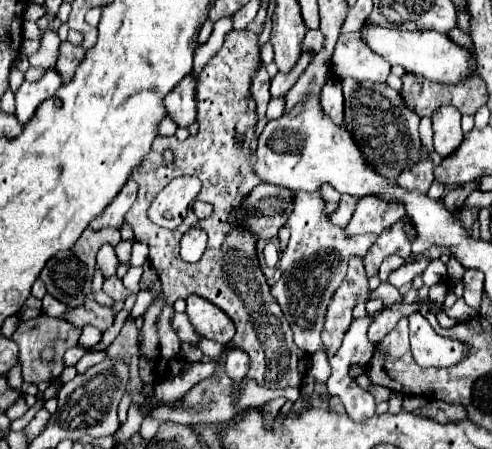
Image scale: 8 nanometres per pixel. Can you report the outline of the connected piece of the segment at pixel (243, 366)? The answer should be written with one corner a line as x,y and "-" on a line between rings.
238,346
226,348
226,372
228,372
228,376
234,376
234,380
240,380
248,372
248,364
250,364
250,358
242,348
238,348

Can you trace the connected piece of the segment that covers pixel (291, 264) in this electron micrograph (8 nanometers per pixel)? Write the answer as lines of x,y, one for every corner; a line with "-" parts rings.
296,192
294,212
288,220
288,226
292,232
290,244
278,264
282,268
282,276
272,286
272,294
282,306
282,312
294,332
296,346
308,354
314,354
322,348
320,334
324,328
326,308
336,292
336,286
344,282
348,260
352,256
360,256
360,258
366,256
368,248
376,240
376,236
372,234
346,238
344,228
330,224
322,208
324,208
324,202
320,198
320,192

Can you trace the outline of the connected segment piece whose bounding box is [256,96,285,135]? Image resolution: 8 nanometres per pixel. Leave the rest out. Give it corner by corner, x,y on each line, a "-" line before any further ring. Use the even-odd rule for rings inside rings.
285,96
283,97
272,97
268,107
265,118
260,122
258,121
256,125
256,134
260,135
266,124
274,119
278,119
282,116
285,106

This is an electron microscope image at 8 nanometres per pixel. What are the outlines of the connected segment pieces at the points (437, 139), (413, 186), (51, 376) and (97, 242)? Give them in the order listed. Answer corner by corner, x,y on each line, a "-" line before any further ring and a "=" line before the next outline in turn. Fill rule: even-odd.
452,106
438,108
432,114
432,132
434,132
434,150
446,158
464,140
464,132
460,128
460,112
=
422,148
420,160
412,166
406,168
400,176
398,176
397,183
408,190
420,190
420,192
428,192
431,184
434,182
434,172
432,172
434,164
428,156
428,152
=
40,312
40,314
38,314
36,318
32,318
32,320
20,322
18,328
16,328
16,332
14,332
14,336
12,336
12,340
14,340
14,342
18,344
18,348
20,348
18,360
20,360
20,364
22,364
22,378
24,378
24,382
38,384
38,382
42,382
42,380
48,380
48,382
56,380
56,366
54,366
54,364
62,364
64,352
66,352
68,348
76,346
78,338
80,338
80,330
78,330
78,328
74,328
72,324
68,324
66,320
46,316
44,312
-
50,344
54,346
54,358
52,358
50,362
44,362
44,360
42,360
42,350
44,350
46,346
50,346
=
86,228
80,236
80,240
74,244
74,252
66,250
56,254
52,260
48,260
48,264
44,266
40,280
46,284
48,294
52,294
54,298
58,298
60,302
64,302
68,308
80,306
86,296
92,292
92,274
94,274
94,264
96,264
96,252
102,244
112,244
116,246
120,242
120,230
118,228
102,228
102,230
92,230

